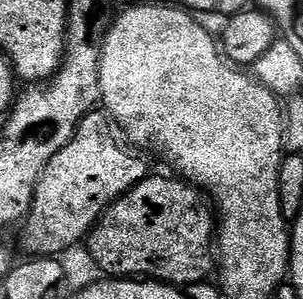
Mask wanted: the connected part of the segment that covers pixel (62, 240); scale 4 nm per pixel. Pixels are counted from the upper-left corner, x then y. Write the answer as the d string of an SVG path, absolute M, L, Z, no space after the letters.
M101 111L90 112L80 122L72 142L48 162L34 191L30 213L21 229L22 240L30 254L58 258L73 244L87 239L107 208L146 179L146 160L129 147L121 148L110 133L111 125Z

